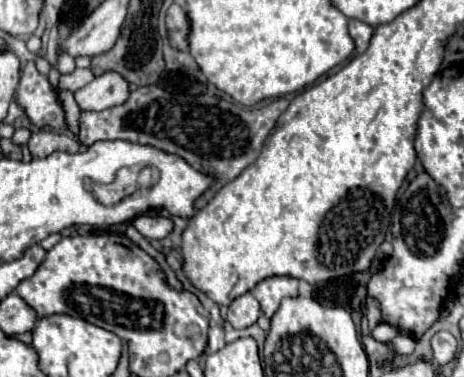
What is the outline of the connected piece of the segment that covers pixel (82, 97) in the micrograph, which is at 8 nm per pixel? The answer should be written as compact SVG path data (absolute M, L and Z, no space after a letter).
M105 73L103 77L95 77L89 85L75 91L75 101L81 107L81 111L103 111L103 109L109 109L115 105L123 105L123 101L127 101L127 97L129 97L129 87L127 87L127 81L123 81L123 77L119 77L119 73Z

